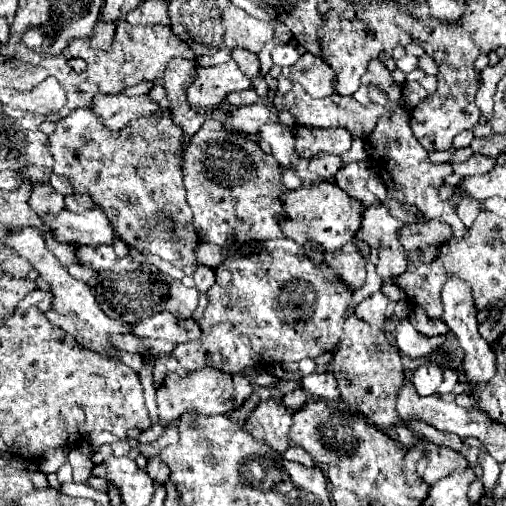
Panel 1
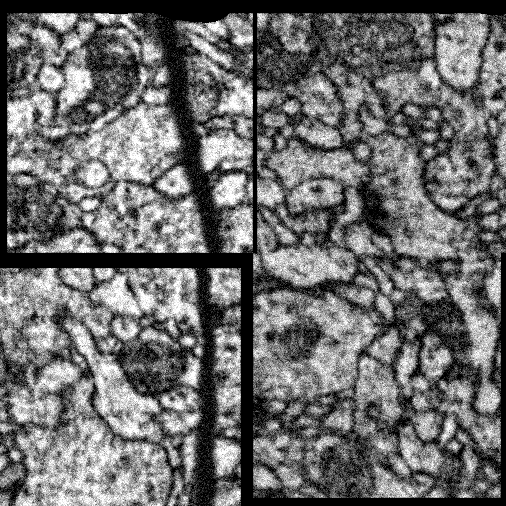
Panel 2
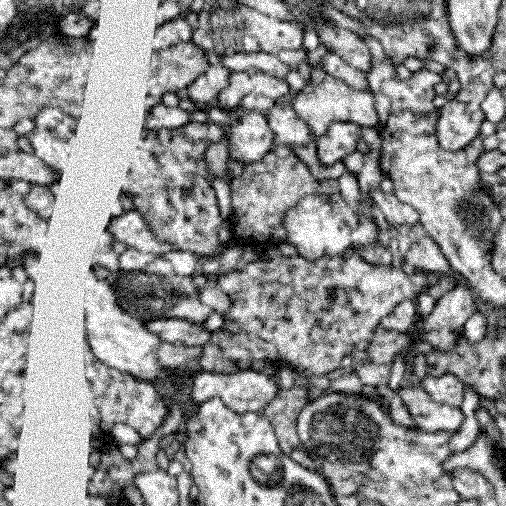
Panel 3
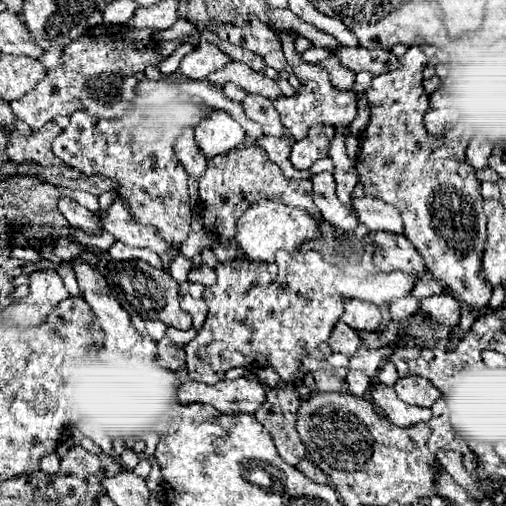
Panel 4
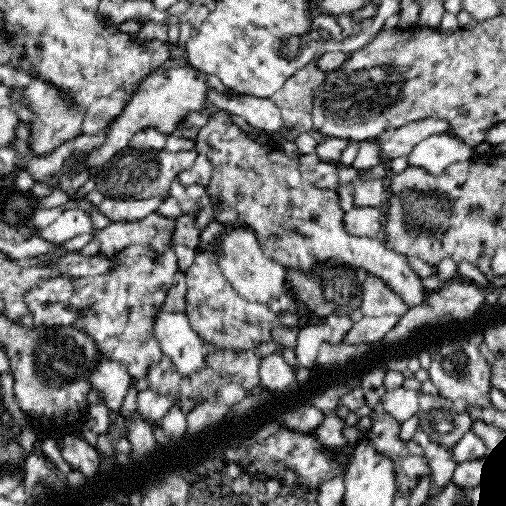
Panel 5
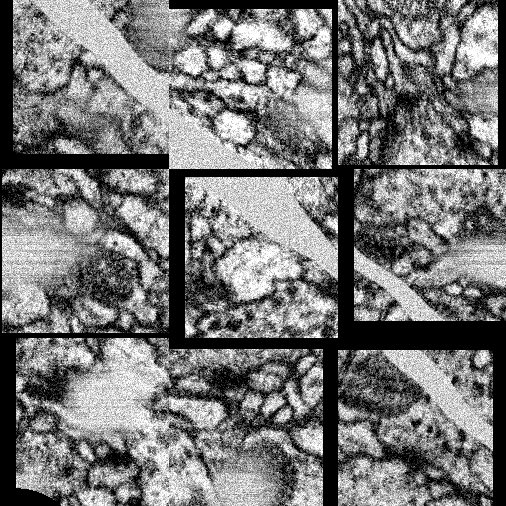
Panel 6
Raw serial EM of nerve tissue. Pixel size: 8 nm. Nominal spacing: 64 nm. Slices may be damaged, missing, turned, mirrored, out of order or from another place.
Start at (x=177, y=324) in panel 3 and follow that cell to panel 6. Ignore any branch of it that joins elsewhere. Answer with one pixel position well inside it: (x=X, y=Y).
(x=91, y=312)

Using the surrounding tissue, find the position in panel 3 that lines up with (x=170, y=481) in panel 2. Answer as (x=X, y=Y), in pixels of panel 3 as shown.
(x=159, y=411)

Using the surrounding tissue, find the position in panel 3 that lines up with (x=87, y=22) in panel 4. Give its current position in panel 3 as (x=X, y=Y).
(x=48, y=30)

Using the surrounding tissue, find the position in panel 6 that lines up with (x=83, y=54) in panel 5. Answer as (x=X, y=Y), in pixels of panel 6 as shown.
(x=27, y=360)

